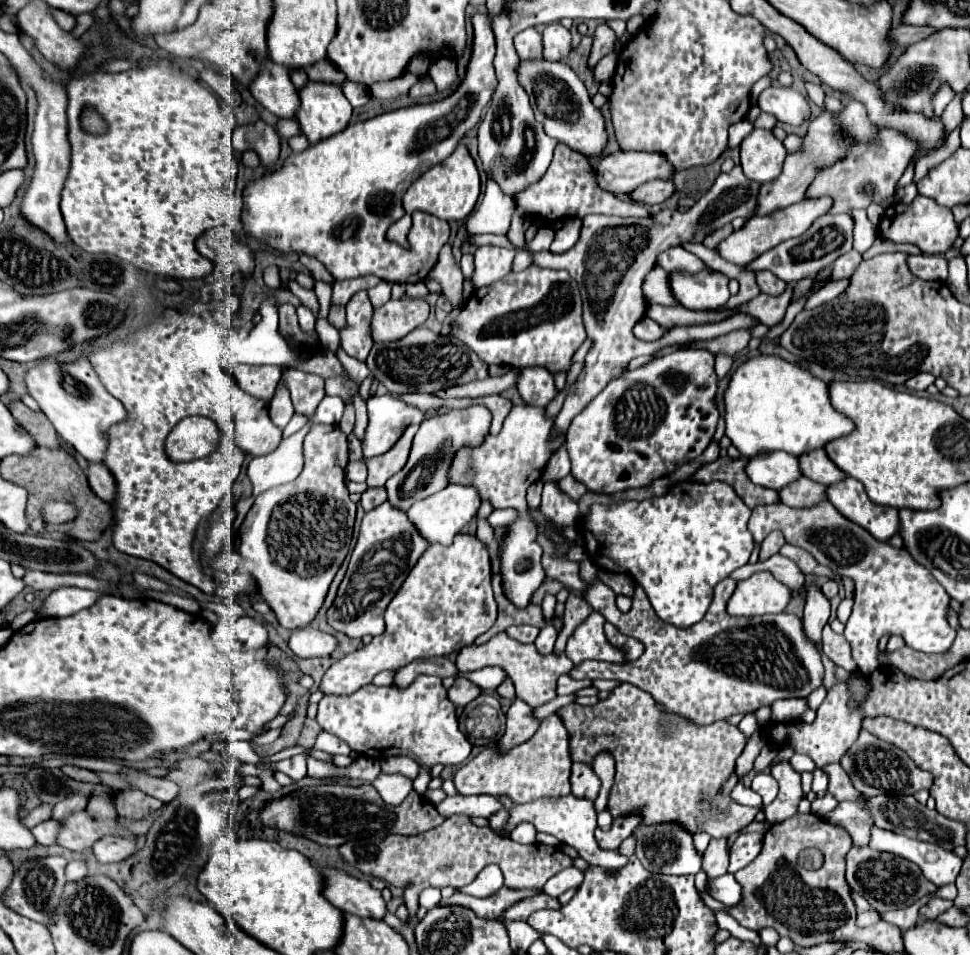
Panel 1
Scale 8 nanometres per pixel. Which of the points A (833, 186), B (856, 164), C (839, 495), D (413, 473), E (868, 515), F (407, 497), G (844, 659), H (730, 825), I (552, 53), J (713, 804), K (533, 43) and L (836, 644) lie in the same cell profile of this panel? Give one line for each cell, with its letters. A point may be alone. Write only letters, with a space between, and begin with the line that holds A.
A B
C E
D F
G L
H J
I
K

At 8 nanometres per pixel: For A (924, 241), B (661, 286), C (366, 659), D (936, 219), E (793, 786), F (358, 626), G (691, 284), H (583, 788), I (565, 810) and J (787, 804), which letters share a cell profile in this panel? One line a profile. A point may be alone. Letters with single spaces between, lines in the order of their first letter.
A D
B
C
E J
F
G
H
I

